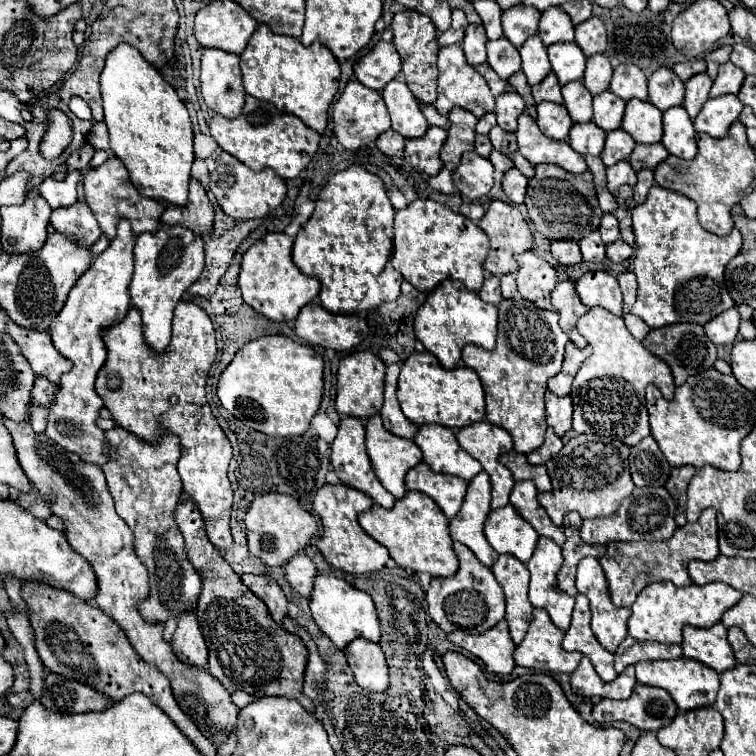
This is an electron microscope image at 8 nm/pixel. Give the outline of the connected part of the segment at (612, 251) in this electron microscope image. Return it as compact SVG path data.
M617 240L617 242L613 242L613 244L607 246L607 258L611 262L615 262L615 264L625 262L631 254L633 254L633 248L629 244L625 244L623 240Z

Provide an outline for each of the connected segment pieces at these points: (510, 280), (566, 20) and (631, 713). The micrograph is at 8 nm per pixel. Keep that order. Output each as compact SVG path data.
M511 274L501 276L501 290L503 290L503 298L517 296L517 284L515 284L515 278Z
M547 8L541 14L539 36L545 46L555 42L571 42L573 40L573 22L561 8Z
M635 684L633 694L627 700L599 700L593 708L593 718L599 724L609 724L613 720L629 722L645 732L657 732L659 728L671 724L677 716L677 704L671 694L663 688Z

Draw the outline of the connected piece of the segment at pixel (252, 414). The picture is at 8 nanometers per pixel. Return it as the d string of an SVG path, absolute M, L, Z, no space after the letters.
M263 336L259 340L253 340L251 344L245 344L235 354L233 362L219 376L217 396L229 414L233 414L257 432L263 432L273 438L305 434L323 398L323 358L311 346L297 344L287 336Z

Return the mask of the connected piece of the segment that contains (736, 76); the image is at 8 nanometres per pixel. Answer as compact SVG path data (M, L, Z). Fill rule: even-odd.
M725 62L719 66L719 74L713 82L711 96L723 96L723 94L737 94L743 84L745 72L741 72L733 62Z

